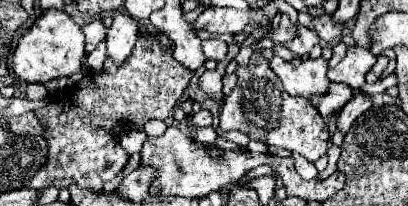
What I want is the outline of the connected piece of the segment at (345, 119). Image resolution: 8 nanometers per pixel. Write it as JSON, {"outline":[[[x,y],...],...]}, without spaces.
{"outline":[[[355,91],[353,99],[341,109],[339,119],[337,119],[337,127],[339,127],[343,133],[347,133],[347,129],[351,127],[351,123],[353,123],[361,113],[365,113],[371,105],[373,105],[373,97],[371,97],[371,95],[363,93],[363,91]]]}

